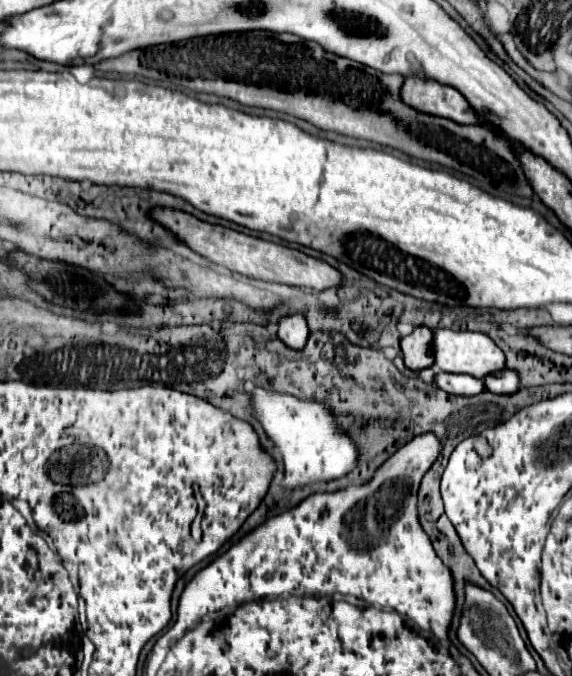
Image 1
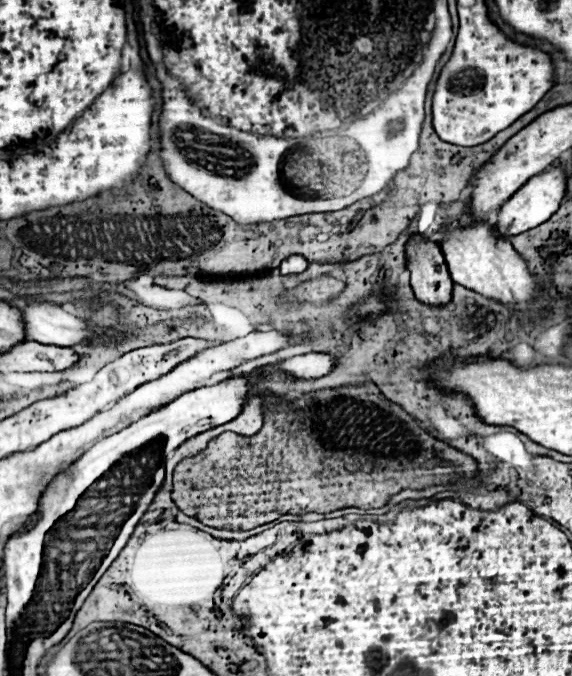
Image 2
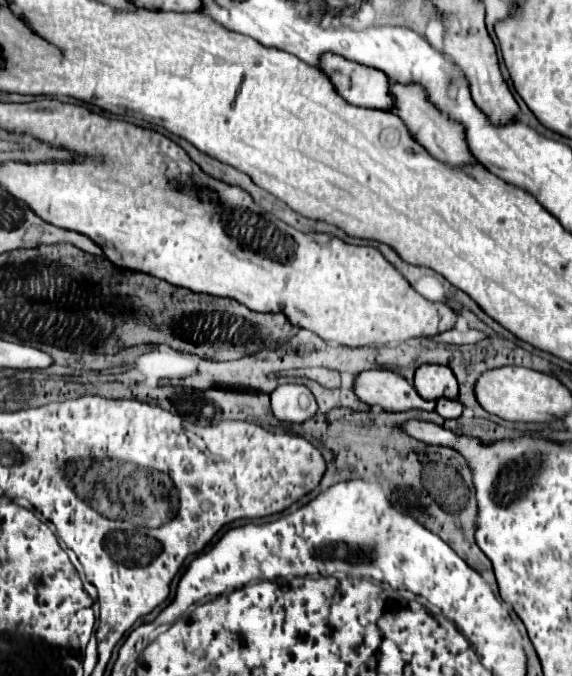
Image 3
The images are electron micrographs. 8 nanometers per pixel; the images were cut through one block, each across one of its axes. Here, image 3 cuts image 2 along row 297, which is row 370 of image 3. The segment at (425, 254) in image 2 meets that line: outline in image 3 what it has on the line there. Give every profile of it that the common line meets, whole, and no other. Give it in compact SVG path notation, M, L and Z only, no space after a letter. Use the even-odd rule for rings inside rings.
M424 364L414 374L414 386L426 400L458 398L458 382L452 370L440 364Z

